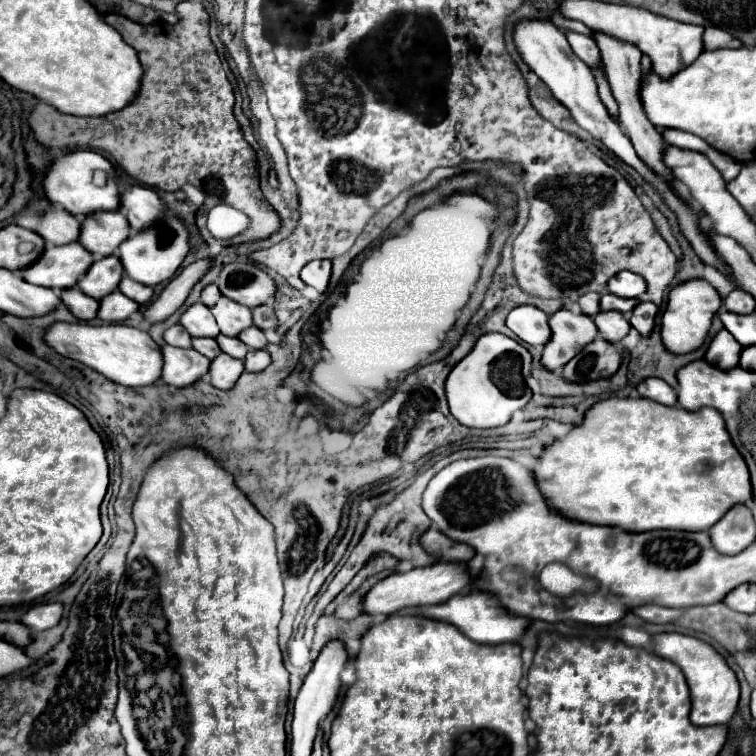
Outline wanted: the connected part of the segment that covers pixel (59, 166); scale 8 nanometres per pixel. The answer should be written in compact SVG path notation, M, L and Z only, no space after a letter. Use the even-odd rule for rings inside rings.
M74 150L74 152L68 152L68 154L56 158L46 168L42 188L52 204L60 204L62 208L66 208L74 216L86 216L88 212L96 212L96 210L118 210L118 196L120 194L118 194L118 186L114 182L114 168L104 156L100 156L92 150ZM96 170L102 170L108 174L106 186L96 186L92 182Z

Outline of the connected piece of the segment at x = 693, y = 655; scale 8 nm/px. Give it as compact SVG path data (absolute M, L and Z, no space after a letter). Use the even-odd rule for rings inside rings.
M658 634L654 636L654 652L674 664L678 664L686 676L686 682L690 686L692 696L692 712L690 722L694 726L714 726L724 724L724 720L730 720L736 712L738 698L740 698L740 686L736 680L736 674L728 668L726 660L706 642L684 636L684 634Z

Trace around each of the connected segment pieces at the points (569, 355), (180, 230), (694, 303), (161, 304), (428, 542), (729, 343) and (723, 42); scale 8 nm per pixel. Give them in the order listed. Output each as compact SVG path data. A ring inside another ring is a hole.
M558 310L550 316L552 338L542 350L542 364L548 370L560 370L566 366L586 344L598 336L598 328L592 316L574 314L570 310Z
M166 210L164 218L158 220L154 226L130 234L130 238L120 244L118 256L120 256L120 262L122 262L128 278L132 278L140 284L146 284L146 286L156 286L156 284L168 282L176 274L176 270L180 268L180 264L184 262L184 258L190 250L188 240L190 240L190 234L188 234L184 222L176 214Z
M690 280L688 284L680 284L670 292L668 308L662 316L662 344L672 354L686 354L696 348L700 348L706 340L706 334L712 324L712 316L718 312L722 300L714 286L710 286L706 280Z
M212 258L198 260L190 266L186 266L174 280L170 280L170 284L164 288L160 298L154 304L150 304L150 308L144 312L146 322L154 324L160 320L166 320L172 312L176 312L188 298L192 284L196 284L196 280L200 280L200 276L204 276L204 272L210 268L210 262L212 262Z
M426 530L420 536L420 544L426 550L426 554L434 556L438 562L440 560L454 560L454 562L466 562L474 556L474 550L466 544L458 544L438 530Z
M720 330L714 336L704 358L710 364L718 364L718 368L734 368L734 366L738 366L740 352L742 352L742 348L740 348L740 344L736 344L736 340L732 340L732 334L728 330Z
M706 28L704 30L704 50L714 50L714 48L738 48L742 42L734 38L732 34L720 30L720 28Z

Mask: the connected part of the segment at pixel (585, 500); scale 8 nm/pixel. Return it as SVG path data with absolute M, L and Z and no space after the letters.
M606 398L596 402L580 424L564 438L550 444L532 468L550 510L584 524L602 524L628 532L646 530L708 530L732 504L750 502L750 474L744 458L734 448L724 418L716 408L688 412L648 398Z

